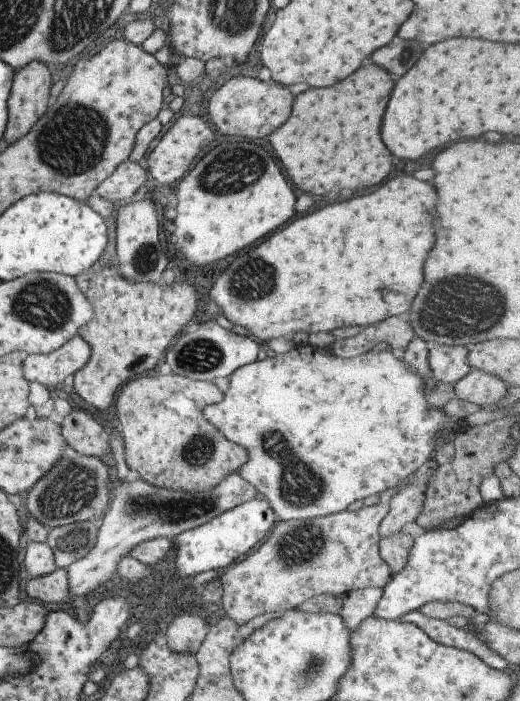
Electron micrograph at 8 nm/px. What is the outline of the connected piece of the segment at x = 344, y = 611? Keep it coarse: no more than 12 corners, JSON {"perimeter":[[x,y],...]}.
{"perimeter":[[375,586],[343,595],[339,616],[353,631],[372,616],[382,589]]}

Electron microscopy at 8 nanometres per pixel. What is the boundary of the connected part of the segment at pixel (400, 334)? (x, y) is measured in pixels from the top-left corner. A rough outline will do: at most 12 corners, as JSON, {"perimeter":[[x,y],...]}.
{"perimeter":[[405,316],[365,327],[361,334],[333,344],[341,358],[389,344],[402,360],[415,337]]}

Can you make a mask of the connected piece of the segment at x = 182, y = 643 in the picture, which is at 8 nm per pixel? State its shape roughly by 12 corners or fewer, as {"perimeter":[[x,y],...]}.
{"perimeter":[[177,614],[167,625],[171,652],[194,656],[207,630],[197,614]]}

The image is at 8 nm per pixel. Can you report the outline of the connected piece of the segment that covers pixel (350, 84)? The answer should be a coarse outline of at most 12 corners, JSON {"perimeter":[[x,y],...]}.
{"perimeter":[[363,64],[267,136],[303,192],[383,182],[393,80]]}

